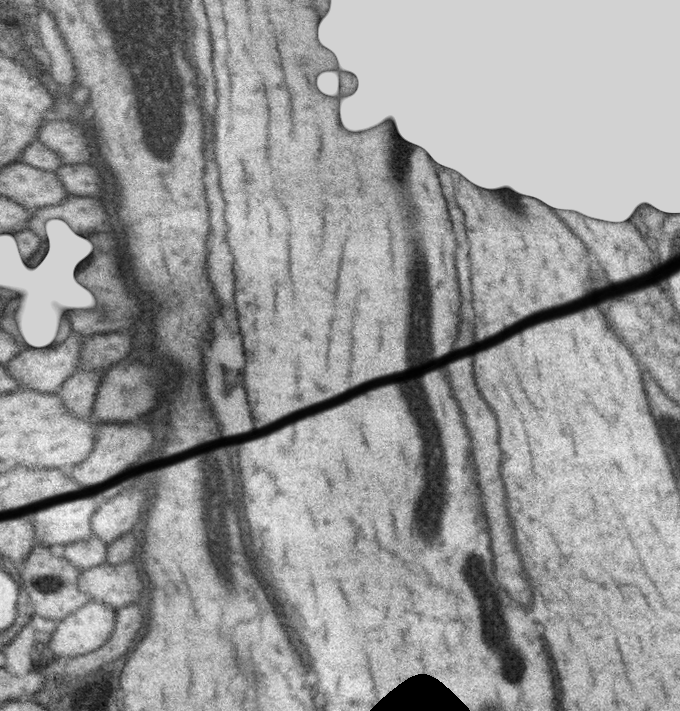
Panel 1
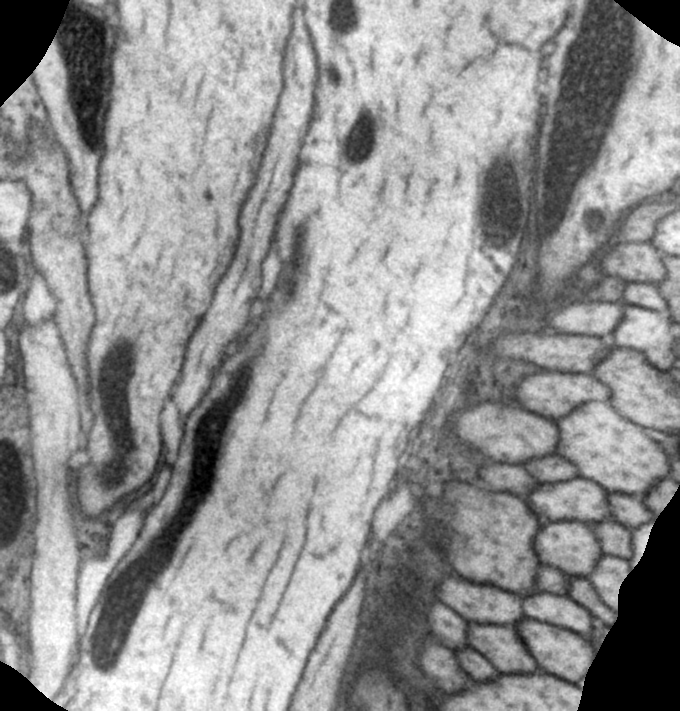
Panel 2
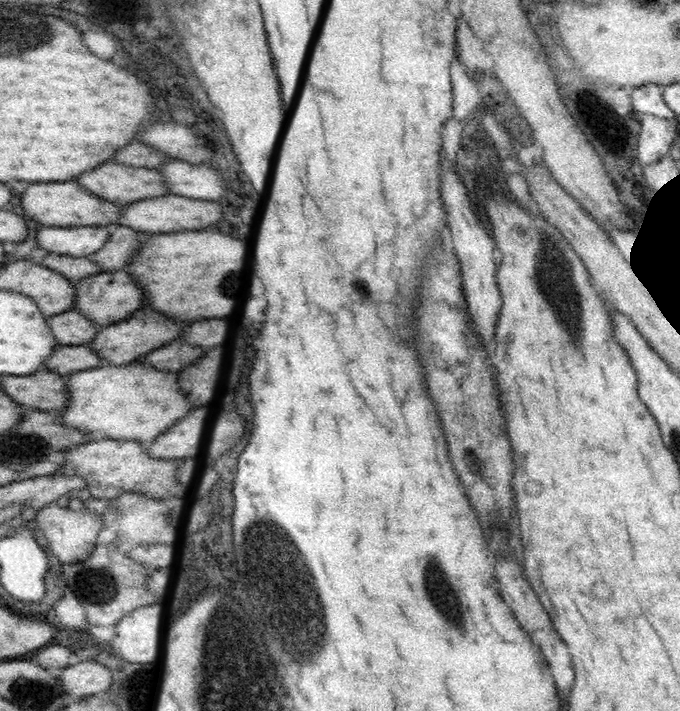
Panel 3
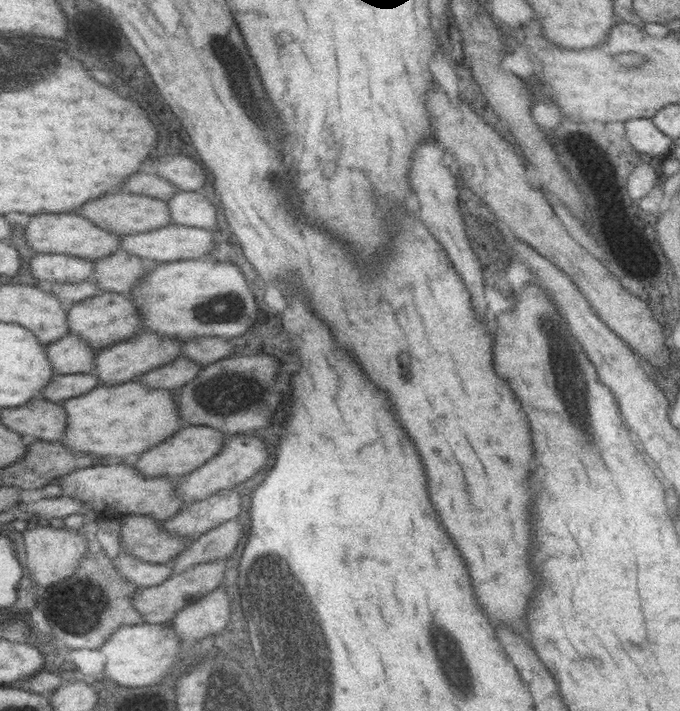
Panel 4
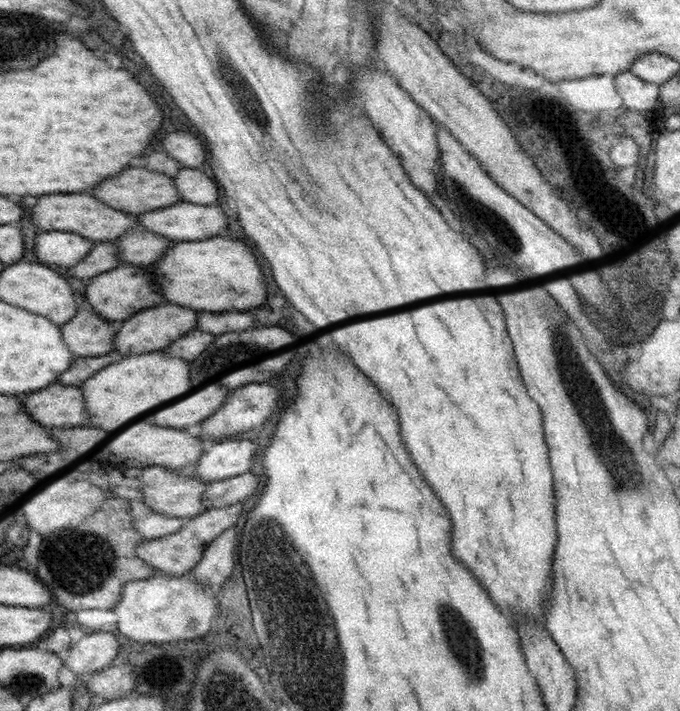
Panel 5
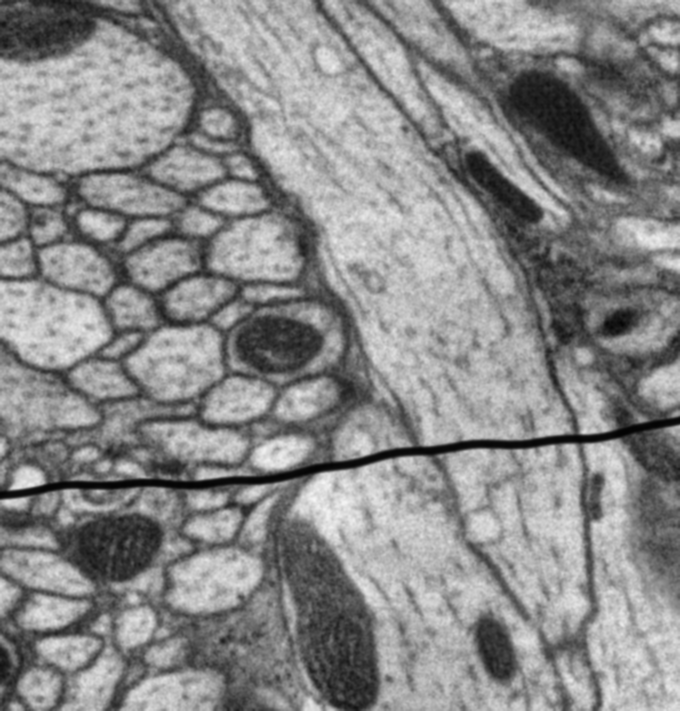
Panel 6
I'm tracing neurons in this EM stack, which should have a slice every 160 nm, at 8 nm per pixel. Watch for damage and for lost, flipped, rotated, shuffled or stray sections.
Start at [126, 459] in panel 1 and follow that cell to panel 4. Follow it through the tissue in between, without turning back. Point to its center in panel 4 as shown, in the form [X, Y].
[191, 446]

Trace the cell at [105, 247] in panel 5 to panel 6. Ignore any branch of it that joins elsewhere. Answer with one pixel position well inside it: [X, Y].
[142, 230]

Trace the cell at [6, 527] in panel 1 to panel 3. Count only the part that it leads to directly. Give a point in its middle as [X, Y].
[70, 534]

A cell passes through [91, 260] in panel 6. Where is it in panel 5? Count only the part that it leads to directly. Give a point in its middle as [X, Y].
[34, 287]

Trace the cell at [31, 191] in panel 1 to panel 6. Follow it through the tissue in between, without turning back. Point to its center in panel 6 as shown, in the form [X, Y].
[184, 169]

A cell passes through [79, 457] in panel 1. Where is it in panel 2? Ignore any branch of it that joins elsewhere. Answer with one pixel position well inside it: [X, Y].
[613, 451]

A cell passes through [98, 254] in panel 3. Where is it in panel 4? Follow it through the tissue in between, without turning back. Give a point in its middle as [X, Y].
[121, 270]

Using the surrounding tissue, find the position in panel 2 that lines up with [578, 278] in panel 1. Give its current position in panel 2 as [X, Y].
[92, 324]

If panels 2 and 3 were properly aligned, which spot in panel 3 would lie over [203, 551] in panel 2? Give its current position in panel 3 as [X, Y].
[385, 127]

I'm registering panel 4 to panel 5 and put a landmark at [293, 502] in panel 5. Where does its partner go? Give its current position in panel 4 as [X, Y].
[299, 547]

